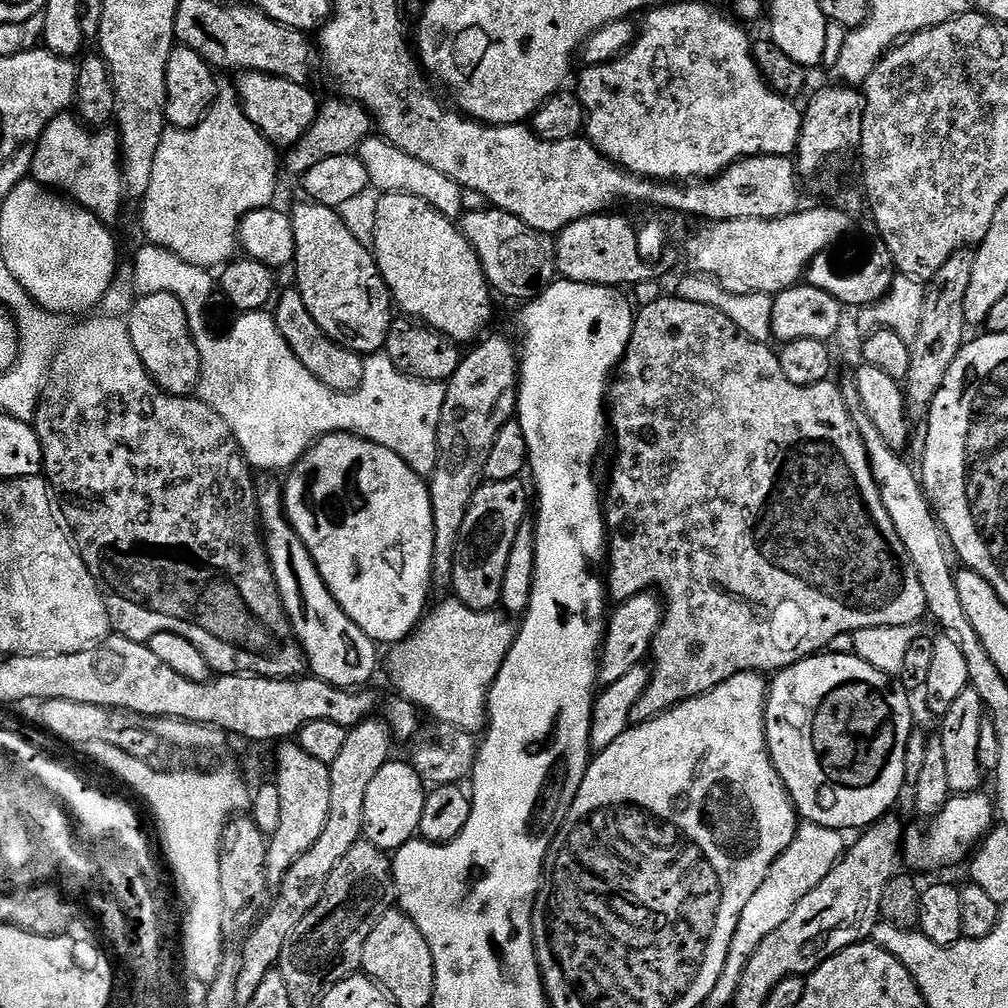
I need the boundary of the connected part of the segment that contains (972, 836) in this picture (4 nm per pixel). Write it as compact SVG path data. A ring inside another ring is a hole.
M984 790L953 794L937 816L927 821L928 829L909 827L902 839L902 856L917 873L932 872L947 864L956 864L964 855L971 853L980 841L992 831L997 823L998 813L991 795Z

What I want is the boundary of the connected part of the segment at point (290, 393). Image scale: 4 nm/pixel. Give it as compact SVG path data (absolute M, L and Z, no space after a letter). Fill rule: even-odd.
M144 246L136 256L136 264L131 265L135 291L140 296L149 296L159 292L173 292L188 309L188 324L192 328L192 336L198 346L200 355L200 386L199 399L206 401L211 408L218 410L230 426L232 436L238 442L244 459L253 469L284 468L291 469L292 465L320 439L321 436L333 434L351 434L360 436L363 440L374 442L386 450L394 450L398 458L402 458L420 476L431 477L436 468L438 458L438 422L442 414L445 385L418 380L400 372L394 366L388 355L372 354L364 361L364 377L359 388L354 392L336 392L326 386L290 350L286 338L278 330L275 319L267 311L245 312L237 315L232 329L225 336L216 337L208 329L206 321L200 317L195 304L204 304L214 292L214 276L198 264L188 264L178 258L169 248Z

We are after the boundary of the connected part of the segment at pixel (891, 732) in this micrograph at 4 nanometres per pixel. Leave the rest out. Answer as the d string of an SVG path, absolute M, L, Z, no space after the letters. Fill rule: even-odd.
M845 651L846 653L831 652L807 655L804 660L799 660L797 664L792 664L788 668L780 669L771 677L768 685L768 701L764 704L764 729L768 739L768 753L772 759L772 765L776 768L776 773L782 778L788 796L791 797L792 803L796 806L797 813L807 823L841 830L849 830L848 828L863 830L869 828L877 820L881 820L882 817L889 815L895 809L892 807L895 806L900 791L906 788L904 778L906 774L906 750L914 729L912 704L908 701L910 692L909 689L894 682L893 677L887 676L886 673L874 666L870 666L862 658L849 654L847 651Z

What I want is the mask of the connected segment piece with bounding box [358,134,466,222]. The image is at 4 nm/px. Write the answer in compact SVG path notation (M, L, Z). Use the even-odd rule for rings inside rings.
M376 134L360 143L358 155L366 166L371 187L377 188L377 193L405 192L422 198L453 222L461 219L466 208L464 205L465 193L460 185L455 184L446 174L434 170L434 166L426 166L426 162L418 162L418 158L410 158L410 154L398 150L391 142Z

